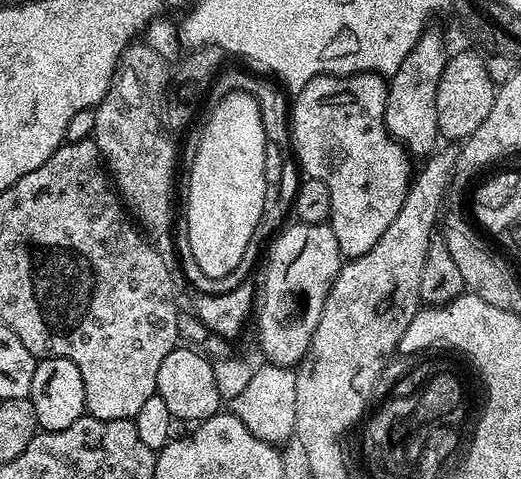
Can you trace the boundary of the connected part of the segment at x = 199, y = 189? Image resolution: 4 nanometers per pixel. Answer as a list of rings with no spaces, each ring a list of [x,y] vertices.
[[[234,91],[215,100],[208,124],[200,135],[196,156],[192,159],[192,172],[188,175],[188,216],[191,252],[198,261],[204,277],[220,279],[237,268],[246,251],[246,245],[254,236],[265,209],[264,198],[270,192],[268,186],[268,148],[270,142],[264,130],[264,115],[260,101],[249,91]]]

